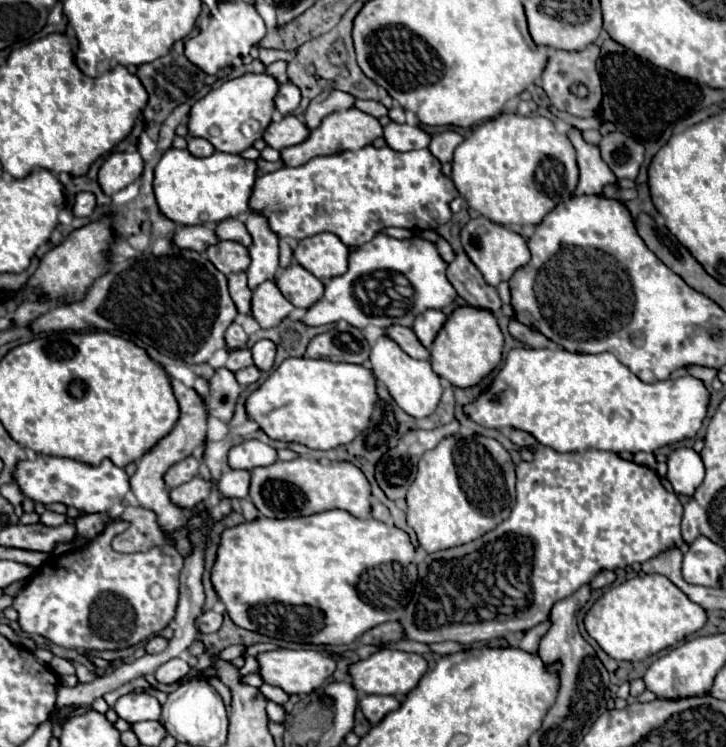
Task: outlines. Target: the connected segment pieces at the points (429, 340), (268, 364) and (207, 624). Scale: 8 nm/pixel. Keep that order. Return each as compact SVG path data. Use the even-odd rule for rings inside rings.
M427 310L423 314L419 314L415 318L415 324L413 324L413 332L417 334L417 338L421 340L421 344L425 348L431 348L437 332L443 328L447 316L441 312L441 310Z
M259 340L253 348L253 360L255 360L255 366L263 372L271 370L273 364L275 364L275 344L271 340Z
M209 610L209 612L203 612L199 618L197 618L197 628L201 634L211 634L211 632L217 632L223 624L223 614L217 614L215 610Z

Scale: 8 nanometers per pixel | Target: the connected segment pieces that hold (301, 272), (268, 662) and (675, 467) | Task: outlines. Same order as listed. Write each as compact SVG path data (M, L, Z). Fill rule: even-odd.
M297 262L285 268L275 282L293 306L313 306L323 296L323 282Z
M275 650L275 652L263 652L257 656L257 662L261 666L261 676L267 684L279 686L289 694L309 694L311 690L319 688L333 672L337 662L331 656L323 656L315 650Z
M679 448L669 456L667 466L667 480L671 482L673 490L681 496L693 496L705 476L705 468L699 454L691 448Z

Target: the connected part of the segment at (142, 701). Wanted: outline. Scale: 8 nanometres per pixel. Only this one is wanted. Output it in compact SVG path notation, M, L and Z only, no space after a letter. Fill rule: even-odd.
M131 692L117 700L113 706L119 718L135 724L143 720L159 720L161 718L161 704L157 698L153 698L149 692Z

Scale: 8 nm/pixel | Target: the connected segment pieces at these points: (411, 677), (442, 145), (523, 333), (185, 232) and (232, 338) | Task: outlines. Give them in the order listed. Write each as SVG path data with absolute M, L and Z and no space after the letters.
M381 650L349 668L351 682L357 690L363 690L367 694L389 694L389 696L407 696L419 684L425 672L427 672L427 660L423 656L399 650Z
M445 130L445 132L439 132L439 134L433 136L433 140L429 144L429 150L439 162L451 162L453 152L461 142L463 142L461 134L457 134L455 130Z
M511 320L509 332L511 332L517 340L521 340L523 344L527 344L529 348L547 348L547 346L549 346L549 340L547 340L541 332L533 330L533 328L517 322L517 320Z
M179 226L175 230L175 244L179 248L189 248L195 252L205 252L209 246L217 244L219 238L211 226Z
M233 322L225 332L225 340L227 340L227 348L235 350L235 348L245 348L249 336L245 334L245 330L237 322Z

